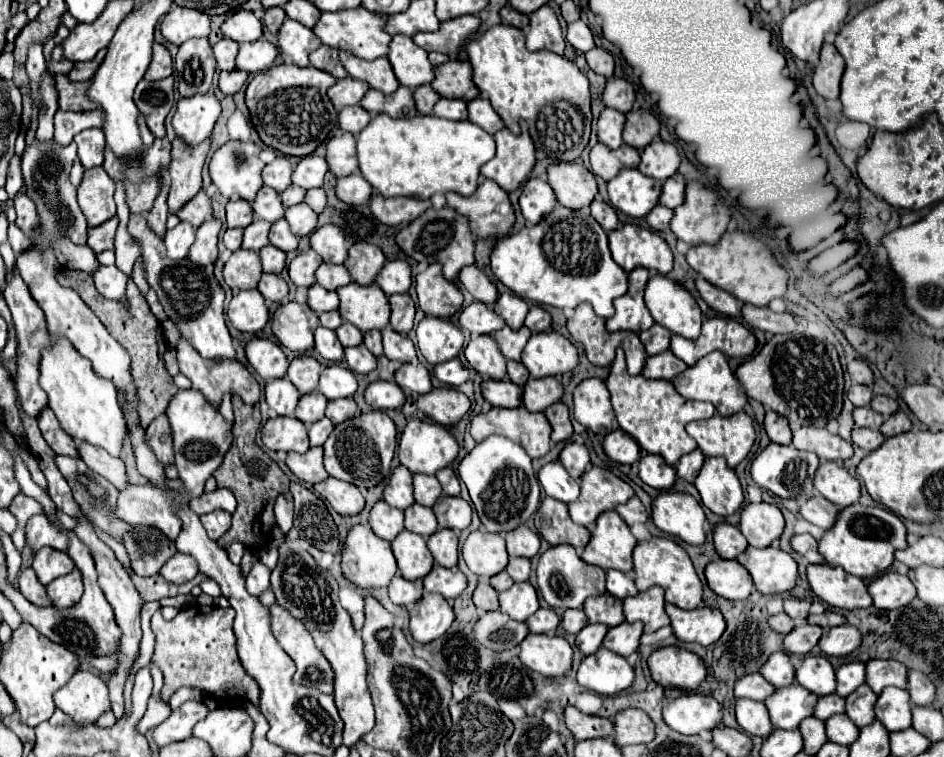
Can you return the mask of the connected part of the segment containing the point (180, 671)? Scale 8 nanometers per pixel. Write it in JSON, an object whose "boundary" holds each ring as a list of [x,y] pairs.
{"boundary":[[[188,606],[182,608],[176,618],[172,620],[164,620],[160,612],[156,612],[152,616],[152,632],[156,636],[156,648],[154,648],[154,656],[152,662],[158,664],[158,668],[164,674],[164,686],[162,686],[162,700],[168,702],[170,696],[182,688],[182,686],[190,686],[190,688],[198,688],[204,694],[224,700],[224,698],[244,698],[250,704],[258,706],[258,698],[260,698],[260,688],[258,684],[244,672],[238,654],[236,654],[236,638],[232,632],[232,620],[234,620],[234,610],[232,608],[220,608],[220,606]]]}

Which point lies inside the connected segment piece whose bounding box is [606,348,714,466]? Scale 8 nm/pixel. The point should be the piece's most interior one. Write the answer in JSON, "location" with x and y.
{"location":[651,411]}

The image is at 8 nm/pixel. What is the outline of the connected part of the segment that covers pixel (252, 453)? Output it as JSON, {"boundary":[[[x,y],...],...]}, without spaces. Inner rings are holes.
{"boundary":[[[234,396],[232,400],[234,404],[234,416],[236,422],[232,426],[232,436],[234,442],[230,446],[230,450],[226,452],[222,466],[214,472],[214,478],[218,482],[218,488],[228,488],[238,502],[236,512],[232,514],[232,526],[230,530],[218,540],[218,544],[222,548],[228,548],[228,544],[232,544],[234,540],[240,540],[242,544],[246,544],[248,548],[258,544],[266,544],[268,534],[270,532],[252,532],[252,530],[270,530],[274,528],[274,500],[280,492],[284,492],[284,474],[278,472],[276,462],[262,452],[260,446],[256,446],[256,432],[260,428],[260,410],[256,406],[246,406],[242,404],[242,400],[238,396]]]}

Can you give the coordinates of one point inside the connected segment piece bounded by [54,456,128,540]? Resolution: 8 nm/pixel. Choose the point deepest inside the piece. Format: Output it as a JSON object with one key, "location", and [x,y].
{"location":[96,496]}

